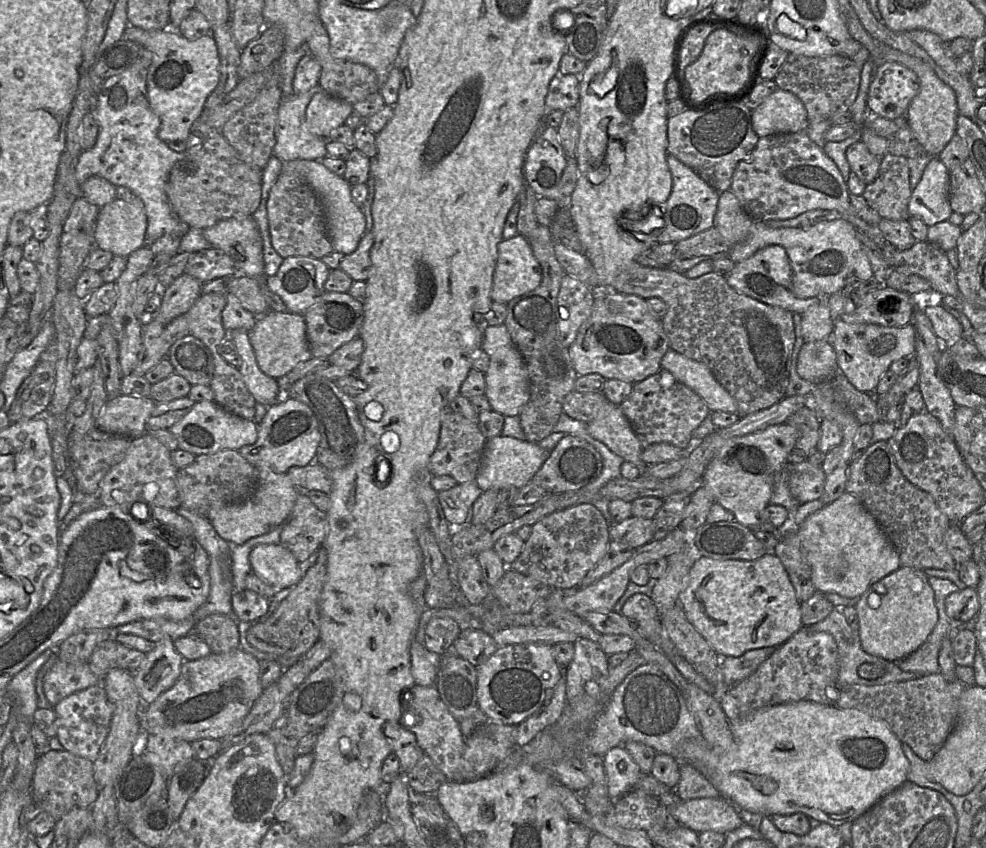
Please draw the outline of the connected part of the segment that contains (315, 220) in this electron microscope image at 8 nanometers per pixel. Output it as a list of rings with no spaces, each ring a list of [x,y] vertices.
[[[281,171],[269,193],[267,216],[272,246],[282,258],[307,256],[321,259],[334,251],[321,199],[303,175]]]

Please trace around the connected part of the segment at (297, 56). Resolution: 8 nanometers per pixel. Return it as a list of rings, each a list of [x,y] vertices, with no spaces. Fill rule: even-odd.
[[[302,46],[294,51],[284,50],[278,59],[278,81],[282,92],[282,100],[278,109],[278,119],[275,127],[276,143],[273,148],[273,155],[283,162],[297,159],[320,161],[328,156],[326,150],[327,140],[311,133],[306,122],[307,106],[312,97],[322,91],[321,87],[316,85],[305,93],[293,94],[294,69],[307,53],[306,46]]]

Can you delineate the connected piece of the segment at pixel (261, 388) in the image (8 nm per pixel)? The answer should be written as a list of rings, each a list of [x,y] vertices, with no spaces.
[[[235,329],[228,332],[227,338],[232,339],[237,347],[241,357],[239,371],[256,403],[269,407],[279,401],[278,381],[263,373],[259,368],[250,342],[250,332],[244,329]]]

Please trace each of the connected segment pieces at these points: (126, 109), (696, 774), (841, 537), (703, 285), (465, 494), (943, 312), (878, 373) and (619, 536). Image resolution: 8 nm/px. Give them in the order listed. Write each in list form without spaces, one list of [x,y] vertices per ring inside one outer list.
[[[141,59],[124,72],[100,82],[97,106],[92,112],[99,125],[96,144],[83,150],[75,166],[79,185],[90,176],[101,176],[116,187],[129,188],[144,203],[147,216],[145,244],[151,246],[159,225],[174,218],[165,186],[173,165],[184,158],[185,152],[169,148],[158,137],[160,118],[152,110],[147,96],[147,73]]]
[[[690,763],[680,764],[680,780],[675,790],[682,801],[720,797],[719,791]]]
[[[847,491],[807,517],[795,531],[801,551],[811,566],[813,585],[822,593],[834,592],[846,598],[860,598],[870,585],[901,567],[899,554],[880,524],[858,497]]]
[[[632,262],[615,278],[612,288],[645,300],[657,297],[665,302],[667,313],[662,319],[662,324],[669,339],[670,349],[705,364],[736,401],[740,418],[768,409],[786,397],[795,343],[793,313],[790,311],[737,292],[729,286],[723,276],[715,272],[690,279],[671,268],[644,267]]]
[[[475,481],[458,484],[438,493],[444,516],[451,525],[469,523],[475,501],[482,494]]]
[[[923,305],[922,310],[931,321],[933,330],[944,347],[950,347],[963,337],[963,328],[959,320],[944,306]]]
[[[837,319],[830,335],[838,368],[859,391],[873,393],[892,362],[915,354],[915,329],[912,324],[885,327],[869,323],[846,323]]]
[[[632,516],[622,522],[613,523],[609,534],[610,540],[637,549],[653,540],[654,520]]]

